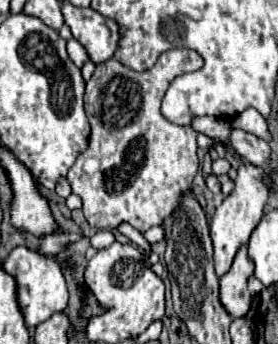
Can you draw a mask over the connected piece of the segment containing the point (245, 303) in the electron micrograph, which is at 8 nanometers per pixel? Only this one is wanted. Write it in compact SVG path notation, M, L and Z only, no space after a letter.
M247 246L237 250L231 270L221 276L221 302L233 318L245 316L251 304L251 294L247 290L247 280L253 276L253 262L249 260Z

